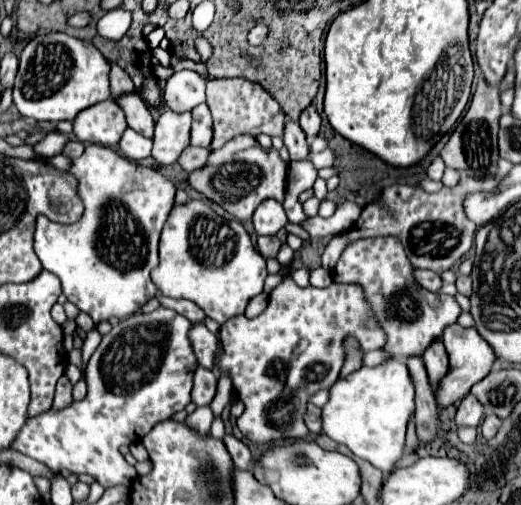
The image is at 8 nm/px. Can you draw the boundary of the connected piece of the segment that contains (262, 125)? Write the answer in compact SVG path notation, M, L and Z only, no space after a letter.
M222 79L222 81L208 81L206 87L206 103L212 111L214 119L214 137L210 143L210 151L220 149L226 141L238 135L258 137L262 133L270 137L282 137L286 115L280 109L278 101L270 97L260 83L248 79Z

